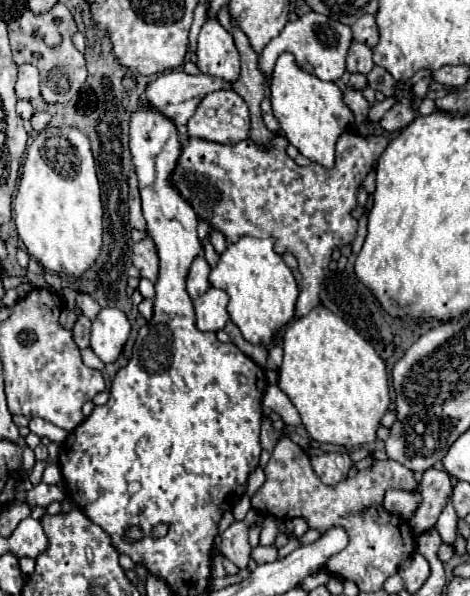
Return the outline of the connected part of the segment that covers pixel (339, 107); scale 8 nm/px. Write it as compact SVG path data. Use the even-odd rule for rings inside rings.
M283 53L275 63L269 91L273 115L279 121L287 141L297 147L297 151L307 159L327 169L335 167L335 143L339 135L343 135L343 131L355 125L355 117L345 105L341 89L335 83L327 83L317 79L315 75L305 73L295 65L291 53Z

